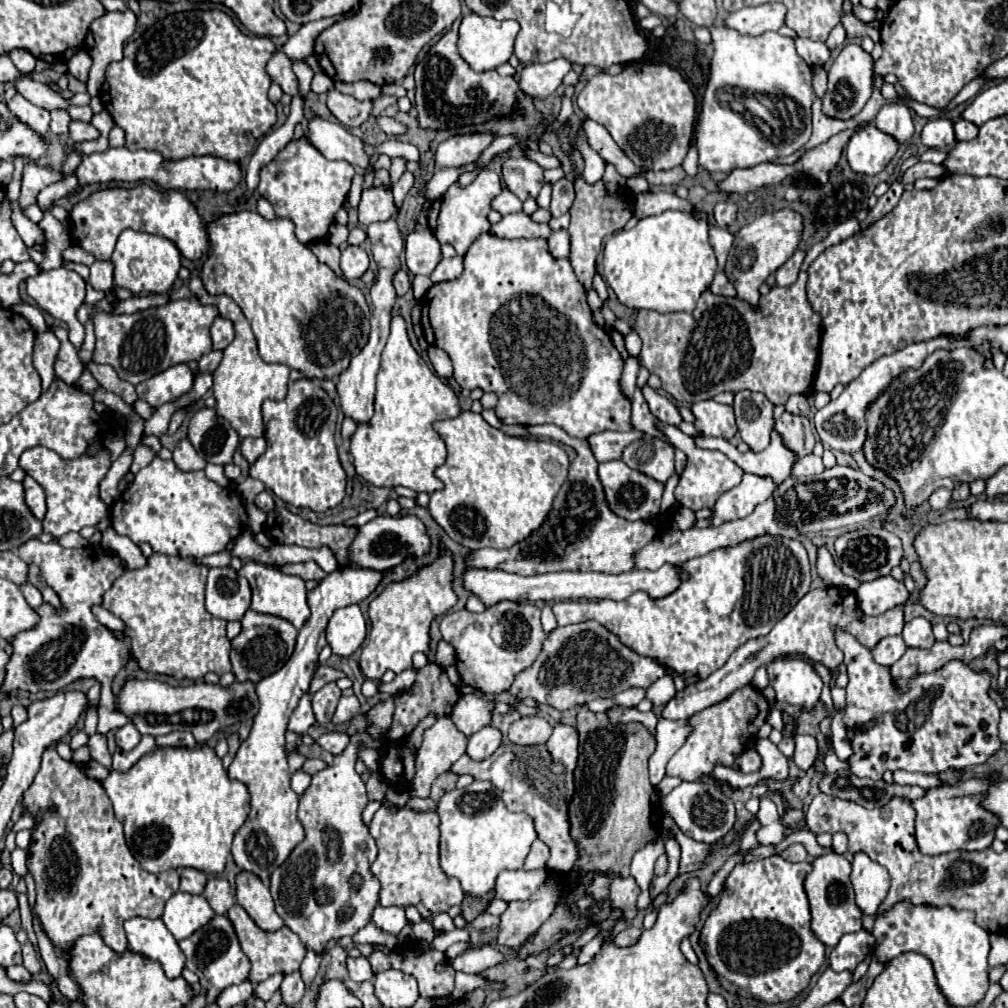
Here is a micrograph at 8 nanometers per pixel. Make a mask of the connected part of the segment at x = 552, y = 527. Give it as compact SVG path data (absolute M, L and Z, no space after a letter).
M500 423L500 429L504 433L516 435L516 437L550 437L564 445L570 445L576 449L576 459L570 465L568 479L560 487L552 511L546 517L546 521L522 543L512 545L510 549L480 549L474 551L466 563L470 567L482 567L482 569L500 569L506 573L518 573L518 575L540 575L540 573L554 573L554 571L604 571L604 573L626 573L634 567L634 553L648 545L652 539L660 535L664 527L670 527L670 513L660 513L654 519L638 519L628 521L624 517L618 517L604 495L602 483L598 479L598 461L590 449L588 439L570 437L560 427L552 425L534 425L534 427L522 427L522 425L504 425Z

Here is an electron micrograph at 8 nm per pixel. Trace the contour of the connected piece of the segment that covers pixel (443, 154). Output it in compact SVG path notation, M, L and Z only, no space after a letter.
M472 133L472 135L450 137L448 141L440 143L434 153L436 169L466 167L474 163L492 141L494 141L492 133Z

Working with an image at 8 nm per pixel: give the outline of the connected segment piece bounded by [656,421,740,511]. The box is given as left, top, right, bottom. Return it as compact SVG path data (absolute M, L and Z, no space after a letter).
M658 421L656 427L658 427L658 431L660 431L674 447L682 449L682 451L686 453L686 457L688 457L686 467L684 467L684 471L682 471L682 475L680 475L680 481L678 481L678 485L676 485L676 489L674 489L674 497L676 497L676 501L678 501L680 507L688 507L688 509L692 509L692 511L712 509L714 503L716 503L716 499L718 499L724 491L728 491L728 489L732 489L736 483L740 483L740 467L738 467L734 461L730 461L724 453L698 449L698 447L694 445L692 437L688 437L688 435L680 431L678 427L672 427L672 425L664 423L664 421Z

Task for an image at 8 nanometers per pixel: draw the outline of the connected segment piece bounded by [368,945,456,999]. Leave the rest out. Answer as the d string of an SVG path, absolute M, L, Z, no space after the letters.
M404 947L398 949L396 953L384 953L384 951L372 951L368 961L372 963L374 973L382 973L388 969L388 965L396 965L400 971L414 975L418 985L420 985L420 995L422 997L442 997L448 995L454 987L454 969L450 963L446 963L444 971L438 971L436 965L442 963L446 957L442 951L428 949L428 951L418 951L414 947Z

